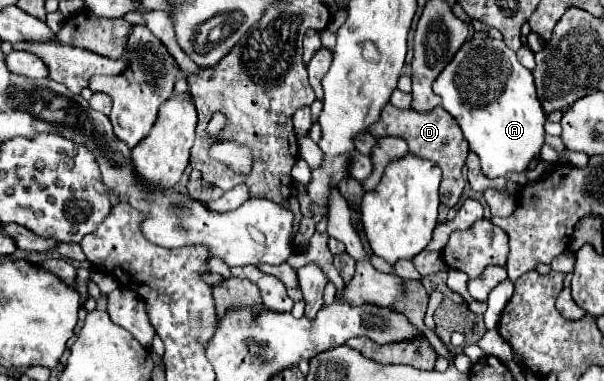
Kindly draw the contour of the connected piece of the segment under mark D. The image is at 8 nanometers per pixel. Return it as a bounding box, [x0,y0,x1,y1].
[368,104,468,208]

